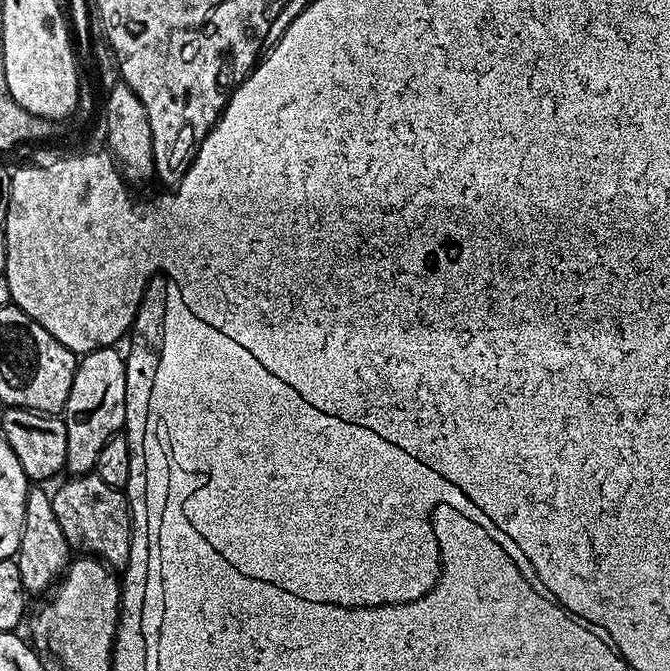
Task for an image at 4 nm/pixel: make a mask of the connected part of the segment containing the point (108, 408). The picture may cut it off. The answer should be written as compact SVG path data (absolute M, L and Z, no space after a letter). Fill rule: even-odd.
M123 351L115 352L84 354L77 359L74 382L70 382L70 398L66 398L62 413L66 426L64 466L72 476L89 475L126 422L126 356Z

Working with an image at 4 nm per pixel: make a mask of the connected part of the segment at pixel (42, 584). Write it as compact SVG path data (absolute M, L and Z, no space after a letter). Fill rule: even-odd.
M32 486L28 489L24 507L26 516L22 522L22 542L14 557L18 574L22 574L22 586L28 594L44 591L47 593L64 575L64 569L70 563L70 549L66 542L66 534L62 534L62 526L58 526L58 517L54 514L49 489L44 488L47 487Z

